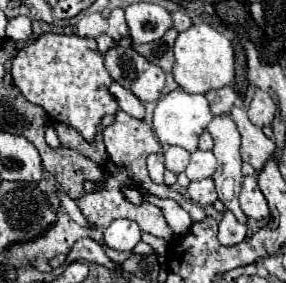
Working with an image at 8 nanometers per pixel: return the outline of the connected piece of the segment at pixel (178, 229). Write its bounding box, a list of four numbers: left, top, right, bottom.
[152,197,192,237]

